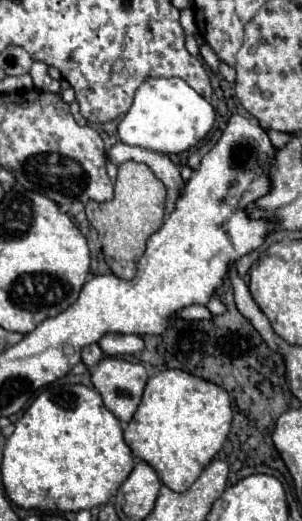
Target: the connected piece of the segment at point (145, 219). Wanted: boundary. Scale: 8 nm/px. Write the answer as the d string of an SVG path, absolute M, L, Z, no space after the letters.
M124 162L118 166L118 178L114 182L114 198L106 204L90 200L86 204L86 218L92 228L98 230L102 242L104 260L110 270L122 278L132 280L136 264L146 250L146 240L162 226L166 206L166 186L154 176L146 164Z

